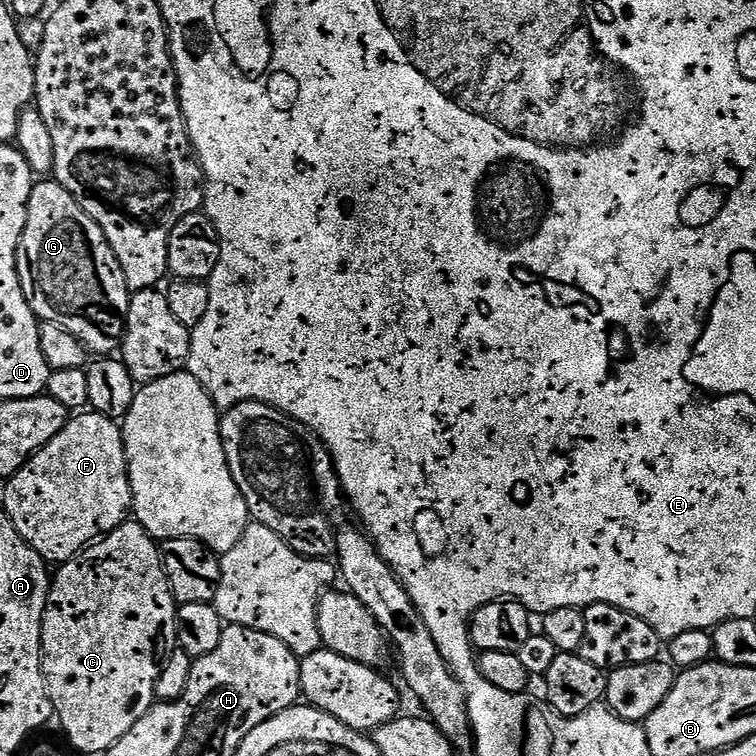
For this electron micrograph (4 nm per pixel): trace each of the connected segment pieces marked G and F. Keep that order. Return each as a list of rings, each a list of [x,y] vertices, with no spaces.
[[[44,178],[32,185],[26,230],[22,230],[16,265],[22,294],[26,294],[30,310],[34,310],[34,314],[43,323],[57,324],[70,330],[70,334],[74,334],[74,338],[81,340],[88,347],[89,353],[97,357],[104,358],[121,351],[124,331],[128,325],[130,299],[122,266],[118,258],[114,258],[114,250],[110,250],[110,242],[98,222],[94,222],[94,218],[90,218],[90,214],[82,210],[70,190],[66,190],[55,178]]]
[[[84,410],[79,414],[73,415],[71,419],[69,419],[68,425],[65,426],[45,448],[37,450],[36,453],[10,477],[7,484],[8,493],[4,496],[4,504],[2,504],[3,511],[7,512],[8,517],[14,522],[14,526],[18,530],[18,534],[22,534],[24,541],[27,542],[45,562],[51,562],[56,566],[66,563],[67,560],[73,560],[73,558],[80,555],[89,544],[107,536],[108,533],[114,531],[117,526],[125,523],[133,511],[131,478],[128,476],[127,451],[124,448],[124,433],[121,425],[115,420],[106,418],[102,413],[93,412],[91,410]]]

